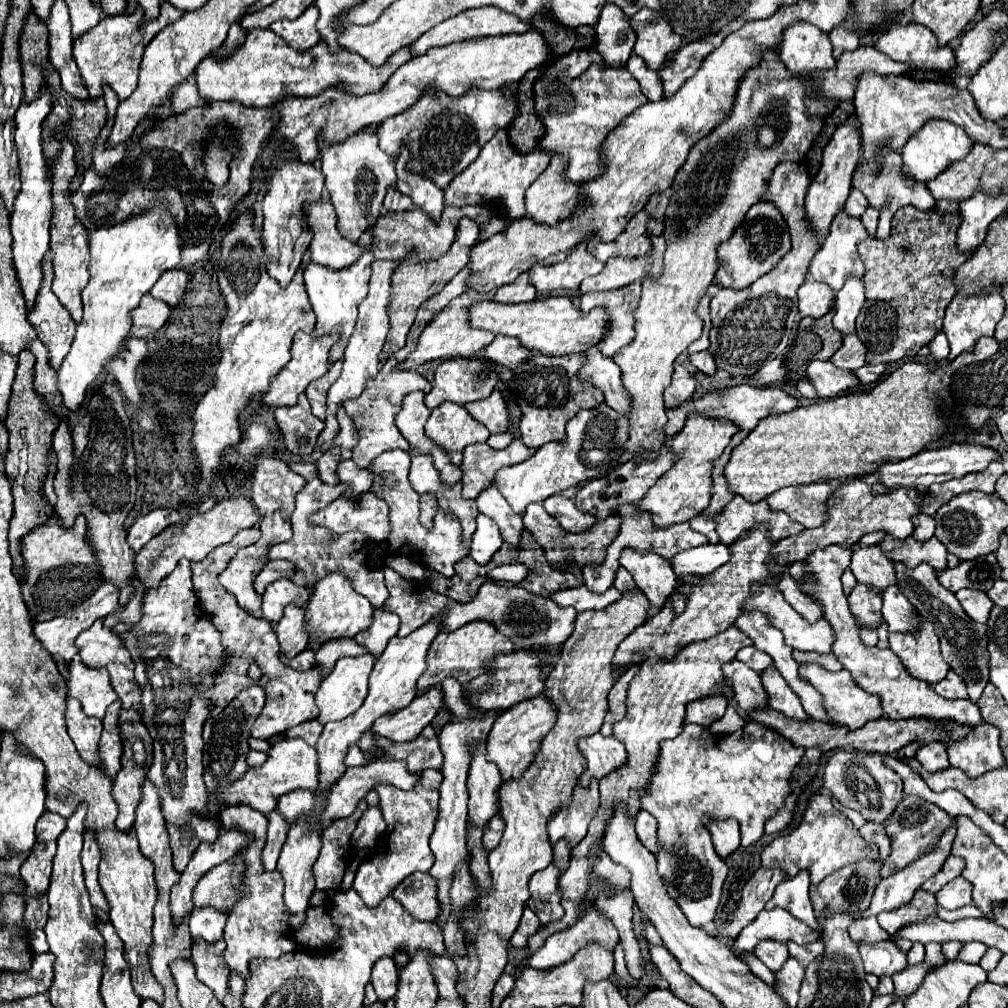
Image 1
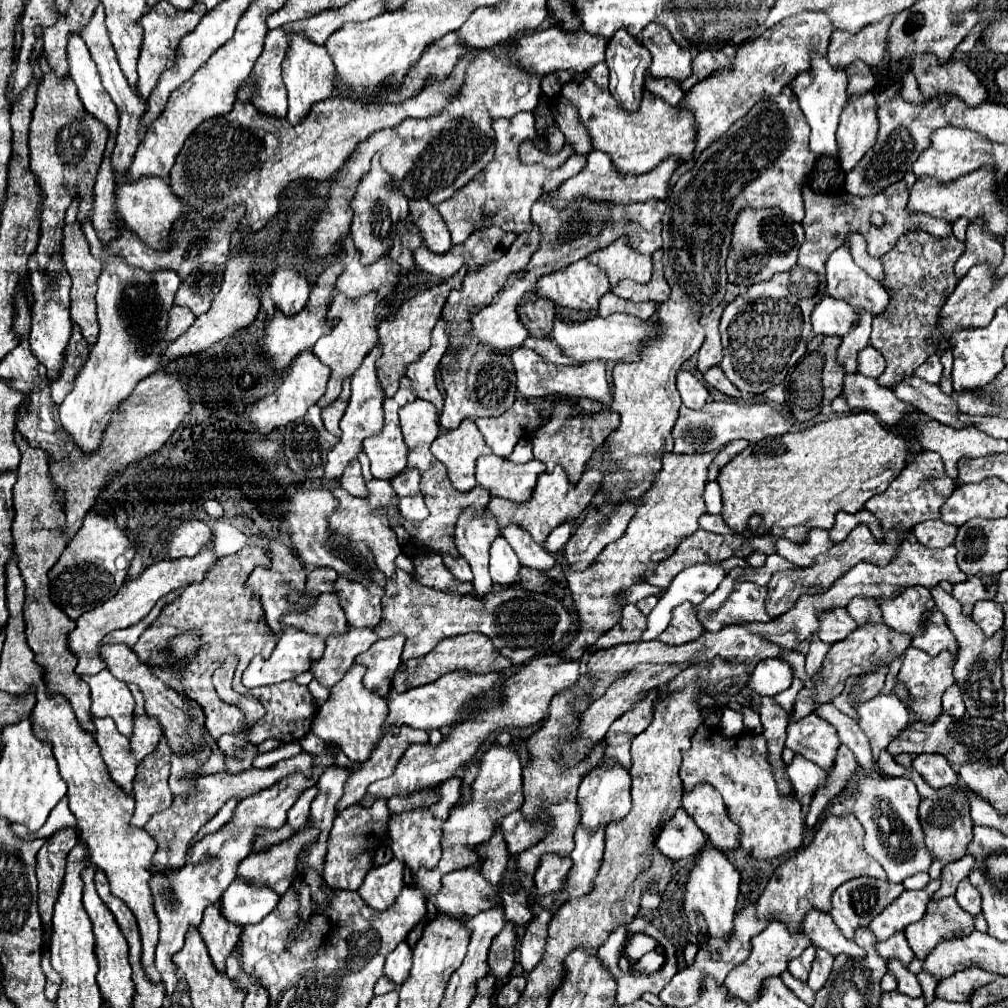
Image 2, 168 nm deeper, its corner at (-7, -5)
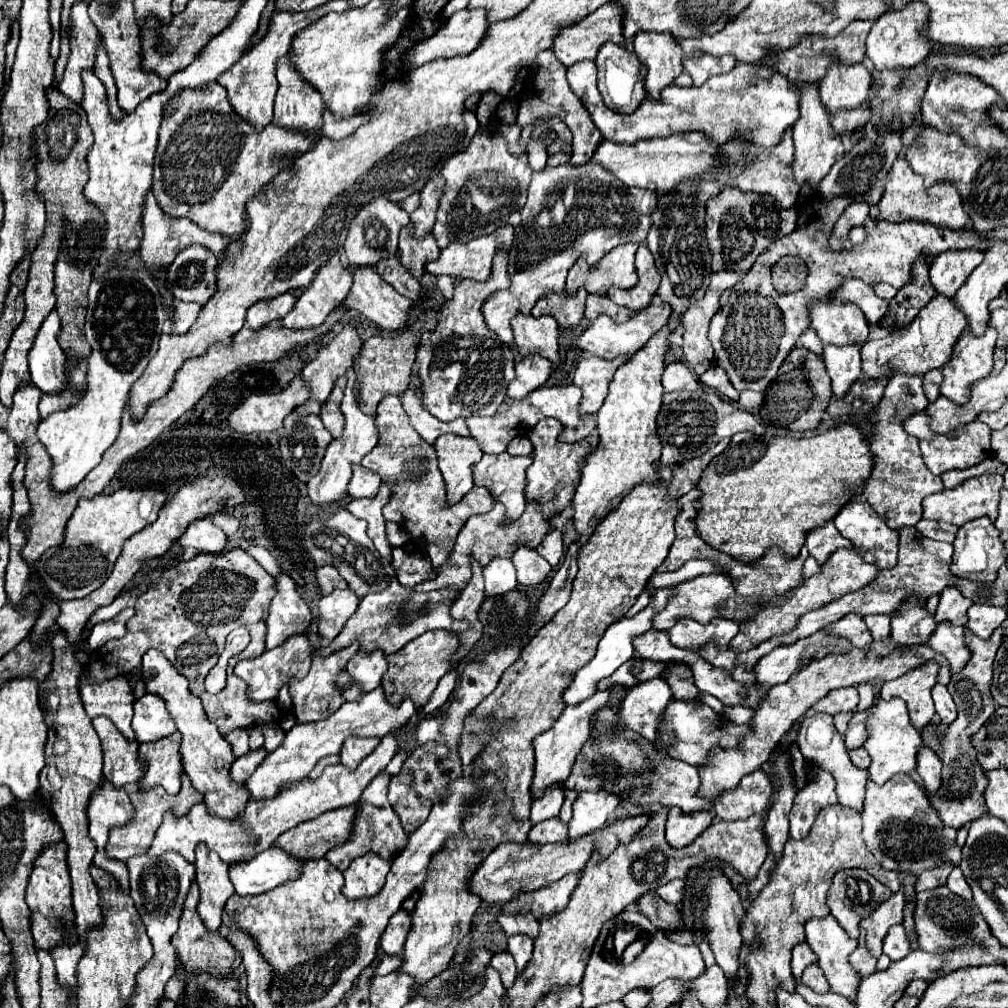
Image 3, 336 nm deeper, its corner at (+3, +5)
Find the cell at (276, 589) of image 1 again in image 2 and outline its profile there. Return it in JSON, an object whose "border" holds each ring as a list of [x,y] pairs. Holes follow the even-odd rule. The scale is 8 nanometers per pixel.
{"border":[[[334,593],[320,595],[312,607],[302,613],[286,613],[282,617],[284,625],[292,625],[322,639],[330,635],[344,635],[348,631],[348,619],[340,607],[340,599]]]}

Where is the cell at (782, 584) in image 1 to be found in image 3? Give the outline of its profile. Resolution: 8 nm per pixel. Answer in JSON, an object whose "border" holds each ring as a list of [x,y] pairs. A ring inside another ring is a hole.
{"border":[[[850,613],[850,615],[844,615],[842,619],[838,619],[838,621],[834,621],[834,623],[828,623],[826,627],[824,627],[824,631],[826,633],[832,633],[832,635],[836,635],[836,637],[844,637],[844,639],[848,639],[854,647],[868,647],[868,643],[872,641],[872,635],[870,635],[870,631],[866,629],[866,625],[862,623],[862,617],[860,615],[854,615],[854,613]]]}

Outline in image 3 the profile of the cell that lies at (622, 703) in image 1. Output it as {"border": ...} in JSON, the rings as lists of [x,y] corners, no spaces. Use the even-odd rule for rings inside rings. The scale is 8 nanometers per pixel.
{"border":[[[650,679],[630,687],[618,711],[620,727],[654,743],[658,715],[666,709],[668,701],[672,701],[672,691],[664,679]]]}

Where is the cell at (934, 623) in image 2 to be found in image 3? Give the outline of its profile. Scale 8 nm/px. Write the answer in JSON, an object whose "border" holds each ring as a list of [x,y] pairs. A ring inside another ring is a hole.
{"border":[[[938,623],[934,635],[928,639],[928,647],[944,655],[944,659],[950,663],[952,673],[960,671],[970,659],[970,651],[962,639],[962,627],[956,627],[952,623]]]}

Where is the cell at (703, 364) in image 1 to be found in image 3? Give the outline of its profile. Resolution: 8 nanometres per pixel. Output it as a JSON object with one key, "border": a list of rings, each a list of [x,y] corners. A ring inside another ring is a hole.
{"border":[[[712,365],[710,369],[706,369],[700,375],[700,381],[716,391],[720,391],[724,397],[728,397],[730,401],[738,401],[738,391],[732,387],[730,379],[726,379],[726,371],[722,371],[722,367]]]}

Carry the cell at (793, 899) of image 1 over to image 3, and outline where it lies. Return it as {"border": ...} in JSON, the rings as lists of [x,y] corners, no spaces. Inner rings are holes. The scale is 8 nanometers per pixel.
{"border":[[[832,915],[822,919],[808,919],[804,927],[806,927],[806,943],[816,953],[818,963],[830,983],[830,989],[854,1001],[854,995],[858,991],[858,975],[854,975],[854,969],[848,965],[848,955],[858,947],[858,939],[850,939],[846,931],[838,927],[838,921],[832,919]]]}

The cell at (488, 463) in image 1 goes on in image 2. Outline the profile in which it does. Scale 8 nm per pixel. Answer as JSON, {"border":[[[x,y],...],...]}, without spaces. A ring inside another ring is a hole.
{"border":[[[498,455],[480,457],[476,461],[478,485],[486,487],[492,497],[504,497],[514,503],[526,503],[532,497],[538,475],[544,471],[544,463],[540,461],[516,465]]]}

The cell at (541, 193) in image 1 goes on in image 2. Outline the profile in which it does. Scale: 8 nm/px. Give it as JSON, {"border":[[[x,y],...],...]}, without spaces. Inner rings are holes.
{"border":[[[590,151],[588,153],[588,165],[584,167],[584,171],[580,171],[576,177],[566,179],[556,191],[552,191],[550,201],[556,207],[564,207],[566,203],[570,203],[578,197],[590,197],[590,199],[598,199],[598,201],[624,203],[624,205],[628,205],[630,201],[632,203],[642,203],[642,201],[648,201],[648,199],[666,199],[668,191],[670,191],[670,177],[680,167],[680,163],[682,161],[676,159],[676,157],[666,157],[664,161],[660,161],[660,165],[656,165],[656,169],[652,169],[644,175],[622,175],[614,167],[612,157],[608,153]]]}

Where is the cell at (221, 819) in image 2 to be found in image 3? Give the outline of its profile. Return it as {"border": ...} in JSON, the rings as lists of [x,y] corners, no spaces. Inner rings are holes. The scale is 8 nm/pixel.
{"border":[[[260,747],[260,749],[248,751],[242,757],[236,757],[236,763],[230,769],[230,776],[237,783],[244,783],[256,771],[256,767],[266,759],[266,755],[268,753],[264,751],[264,747]]]}

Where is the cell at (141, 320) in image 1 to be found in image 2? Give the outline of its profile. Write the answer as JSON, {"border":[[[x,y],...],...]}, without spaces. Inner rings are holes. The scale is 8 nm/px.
{"border":[[[172,307],[170,309],[170,321],[168,321],[168,333],[166,333],[166,341],[172,343],[176,341],[180,335],[184,335],[192,323],[196,321],[196,315],[190,311],[190,309],[184,309],[184,307]]]}

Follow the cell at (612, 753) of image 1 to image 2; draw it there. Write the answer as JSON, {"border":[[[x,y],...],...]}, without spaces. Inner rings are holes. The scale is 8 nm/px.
{"border":[[[608,767],[608,769],[598,769],[594,773],[588,773],[578,789],[578,807],[580,807],[580,825],[588,833],[604,831],[610,823],[620,821],[630,813],[630,773],[620,767]]]}

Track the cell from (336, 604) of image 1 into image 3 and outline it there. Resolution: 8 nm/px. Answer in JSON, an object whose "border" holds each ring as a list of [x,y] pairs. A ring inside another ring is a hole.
{"border":[[[350,643],[350,647],[344,647],[342,651],[334,651],[330,655],[314,655],[312,657],[312,667],[304,679],[294,679],[290,681],[290,695],[292,695],[292,705],[294,705],[294,715],[298,723],[308,723],[308,721],[318,721],[330,717],[330,713],[338,711],[340,705],[344,703],[342,695],[334,689],[334,677],[338,671],[342,671],[348,663],[348,659],[360,649],[360,643]]]}

